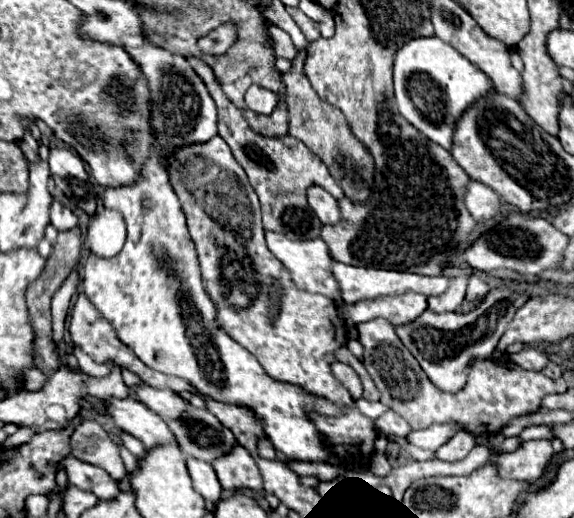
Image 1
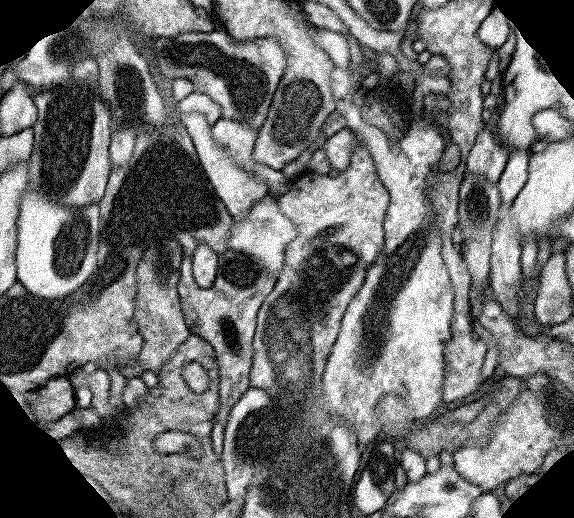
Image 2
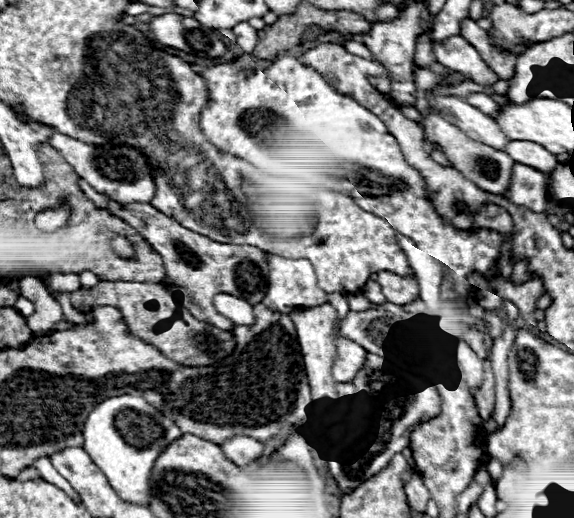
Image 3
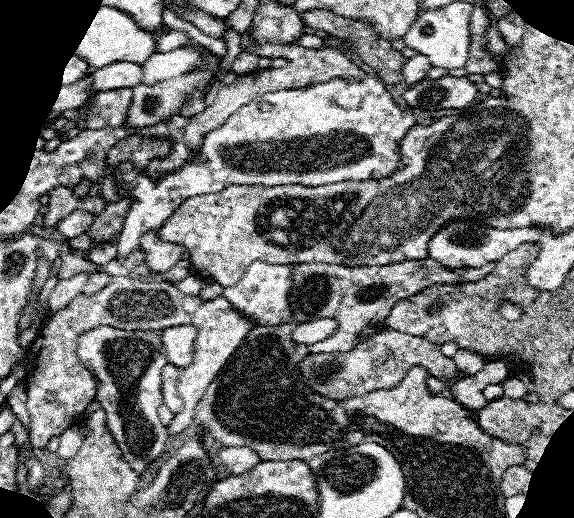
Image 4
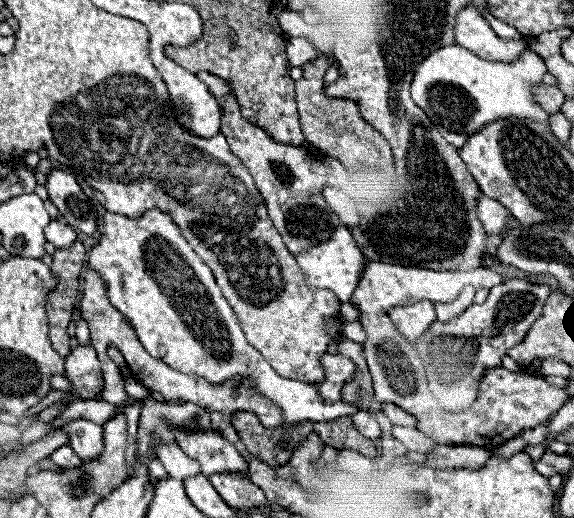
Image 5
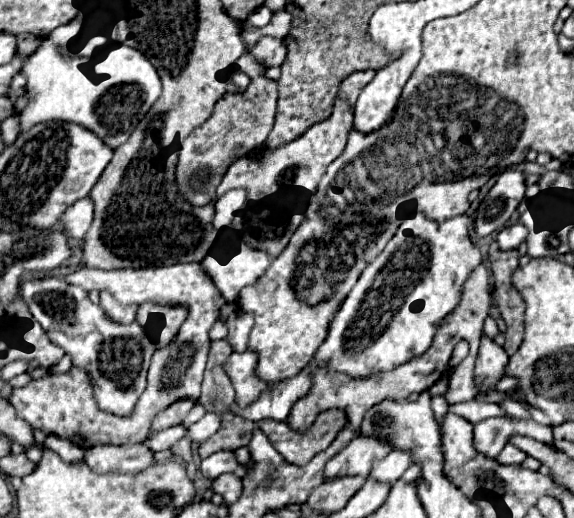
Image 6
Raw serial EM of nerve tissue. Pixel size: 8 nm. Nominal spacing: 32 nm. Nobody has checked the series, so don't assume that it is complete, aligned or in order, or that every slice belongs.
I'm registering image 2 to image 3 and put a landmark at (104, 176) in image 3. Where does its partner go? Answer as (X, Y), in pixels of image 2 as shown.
(237, 437)

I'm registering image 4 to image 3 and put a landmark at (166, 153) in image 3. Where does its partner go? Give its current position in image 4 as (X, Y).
(425, 204)

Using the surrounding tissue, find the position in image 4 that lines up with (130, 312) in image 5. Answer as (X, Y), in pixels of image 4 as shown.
(313, 95)

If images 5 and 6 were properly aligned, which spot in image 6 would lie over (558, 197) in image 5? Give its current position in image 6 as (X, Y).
(15, 197)

